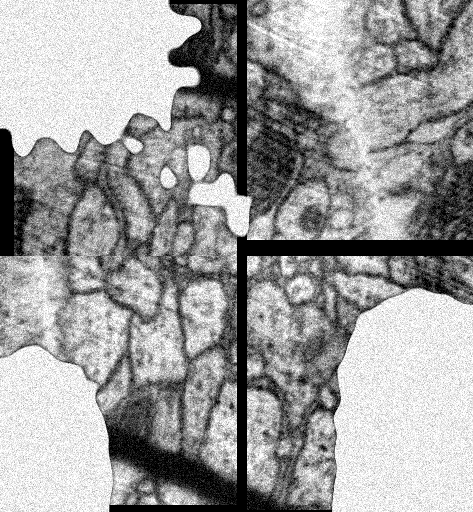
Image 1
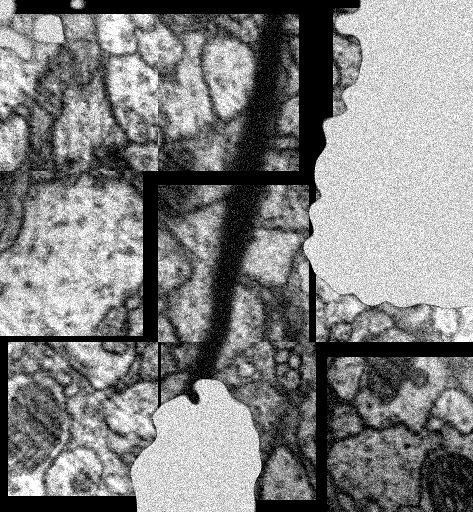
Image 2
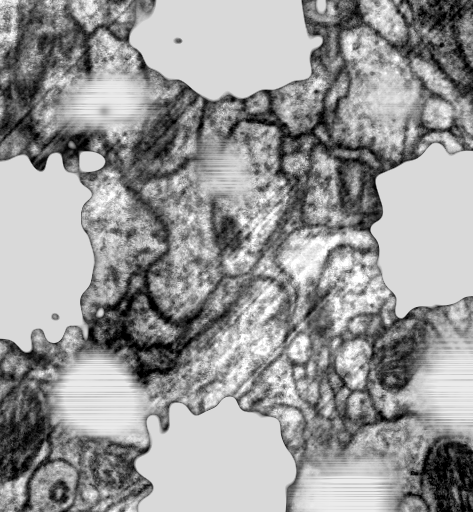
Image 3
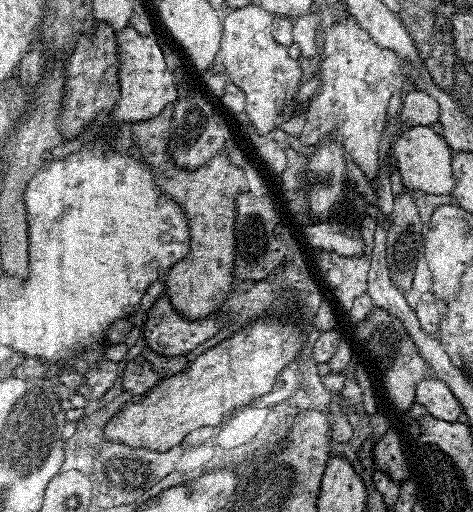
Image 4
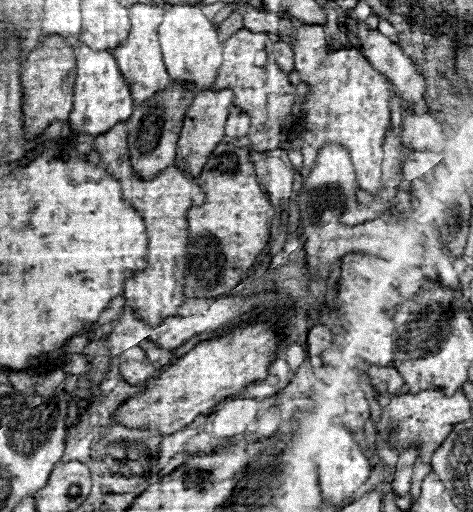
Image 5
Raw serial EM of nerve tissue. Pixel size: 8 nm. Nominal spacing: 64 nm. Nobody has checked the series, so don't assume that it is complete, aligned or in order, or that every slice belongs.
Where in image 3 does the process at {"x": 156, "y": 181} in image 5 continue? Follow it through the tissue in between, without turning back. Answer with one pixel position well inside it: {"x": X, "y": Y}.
{"x": 179, "y": 282}

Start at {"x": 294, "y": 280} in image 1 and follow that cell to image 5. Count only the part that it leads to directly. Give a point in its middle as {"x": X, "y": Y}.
{"x": 282, "y": 52}

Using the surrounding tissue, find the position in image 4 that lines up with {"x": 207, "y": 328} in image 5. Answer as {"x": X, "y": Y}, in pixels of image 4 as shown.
{"x": 212, "y": 337}

